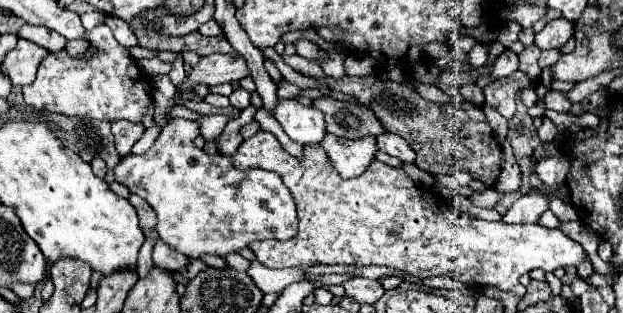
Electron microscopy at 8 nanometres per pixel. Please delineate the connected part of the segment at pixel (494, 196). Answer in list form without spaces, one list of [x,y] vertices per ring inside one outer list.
[[[485,188],[483,192],[473,192],[473,204],[481,208],[495,208],[495,204],[501,200],[501,192],[495,188]]]

